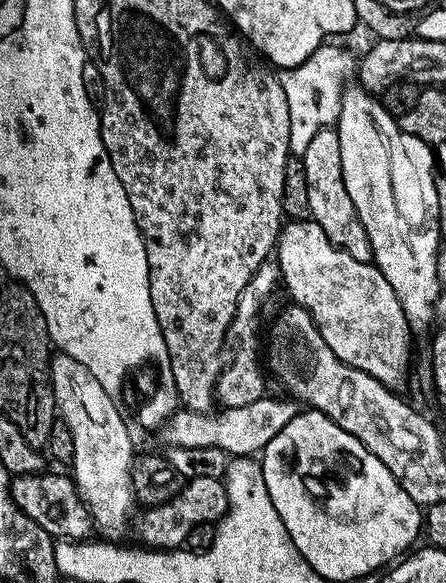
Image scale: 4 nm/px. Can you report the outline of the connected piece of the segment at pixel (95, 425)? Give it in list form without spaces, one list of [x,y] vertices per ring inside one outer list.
[[[64,354],[50,359],[49,381],[53,387],[56,415],[67,424],[74,439],[71,475],[77,492],[89,510],[94,529],[102,537],[121,538],[131,528],[129,515],[135,509],[131,486],[131,462],[135,449],[129,428],[117,409],[118,401],[95,382],[95,374],[91,374],[83,362],[75,362],[75,358]]]

